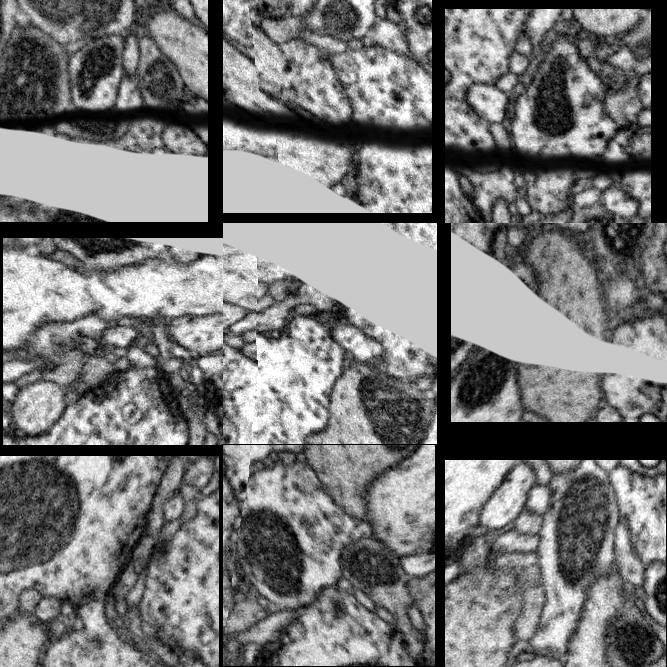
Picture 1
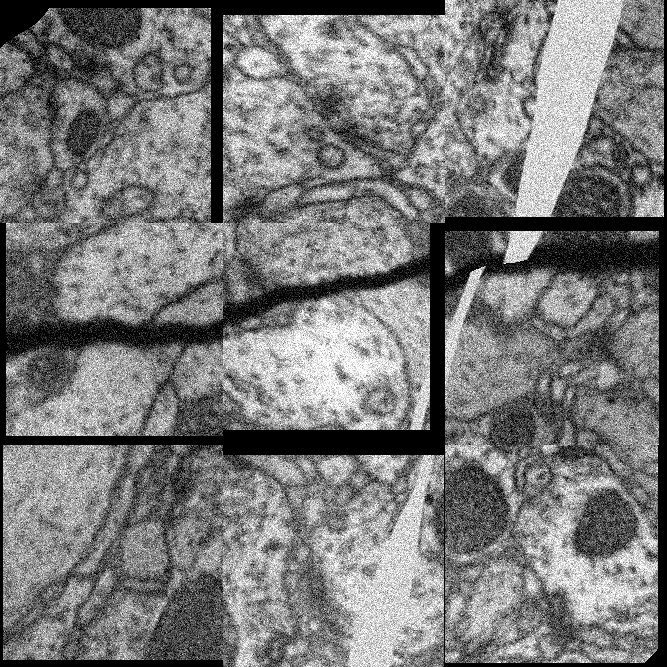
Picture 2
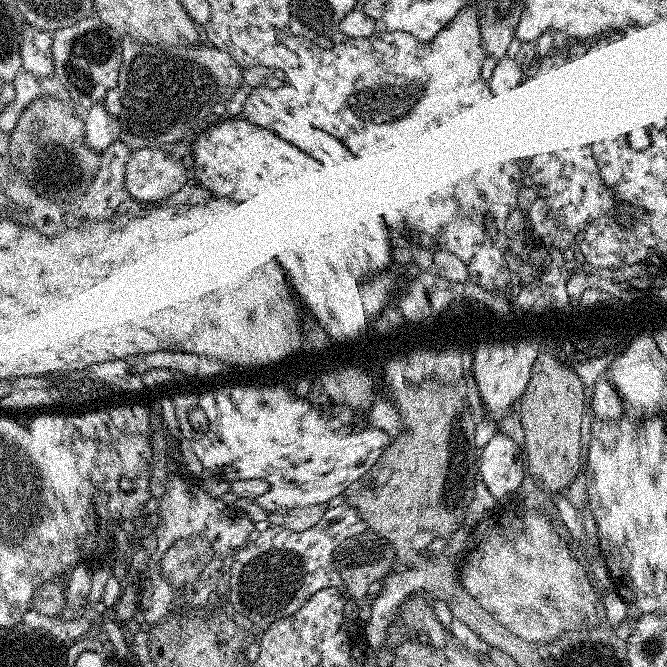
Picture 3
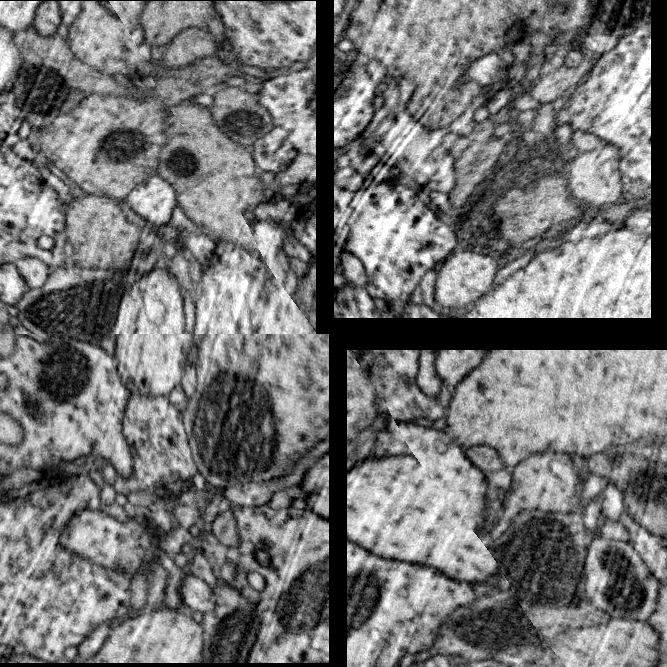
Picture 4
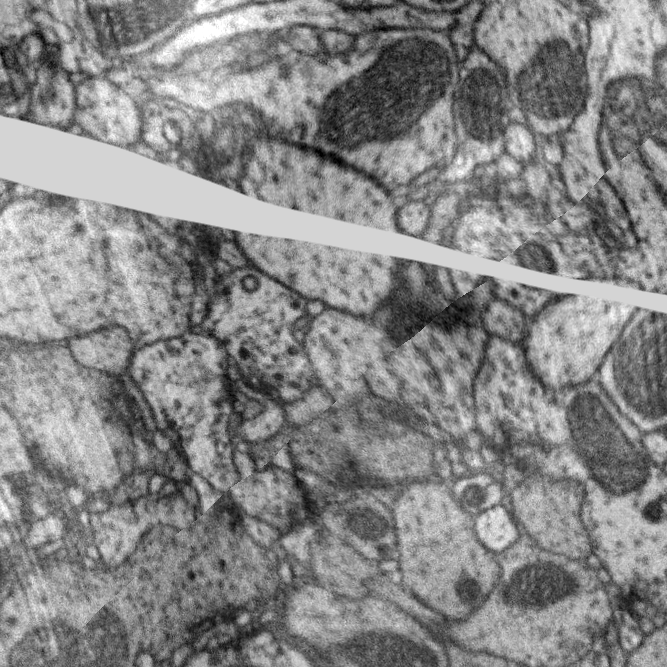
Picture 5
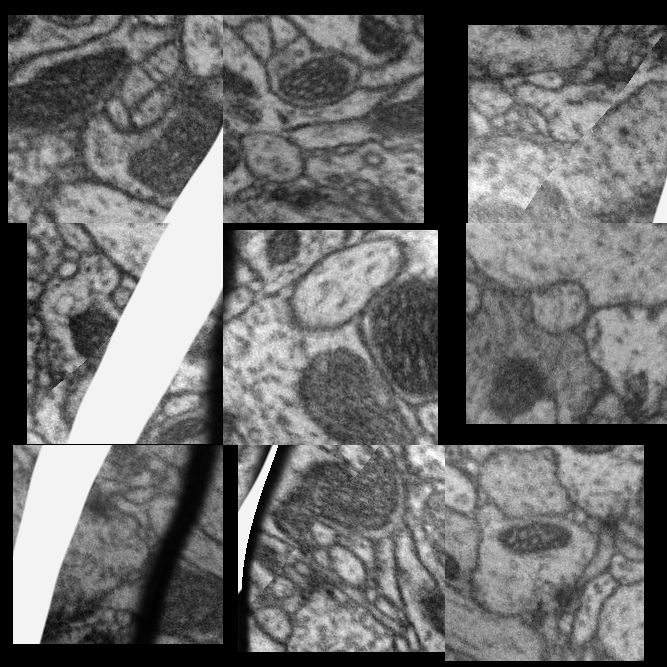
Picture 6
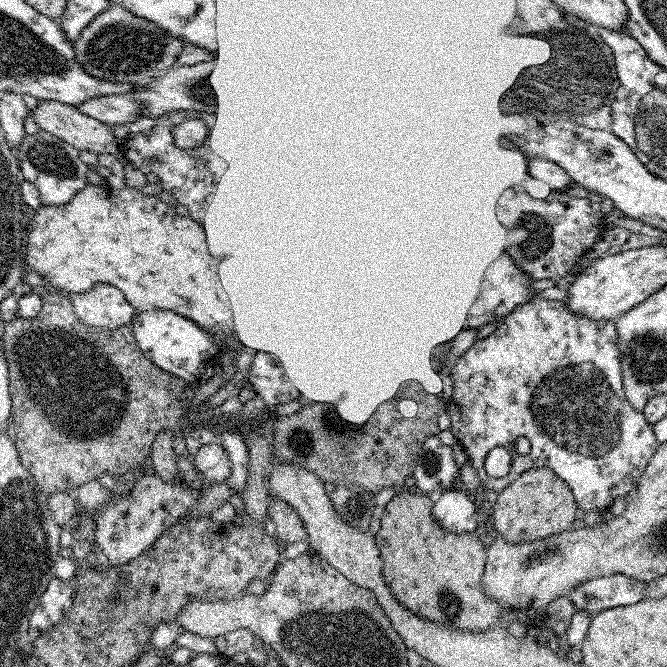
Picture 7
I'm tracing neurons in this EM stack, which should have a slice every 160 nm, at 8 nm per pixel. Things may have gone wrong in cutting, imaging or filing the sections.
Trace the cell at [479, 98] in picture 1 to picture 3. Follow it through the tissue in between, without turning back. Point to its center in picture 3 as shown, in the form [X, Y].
[504, 80]

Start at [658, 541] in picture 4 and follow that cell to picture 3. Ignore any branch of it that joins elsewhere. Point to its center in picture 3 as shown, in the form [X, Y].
[36, 48]

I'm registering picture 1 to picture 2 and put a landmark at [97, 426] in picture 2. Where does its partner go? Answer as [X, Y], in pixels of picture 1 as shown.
[79, 290]

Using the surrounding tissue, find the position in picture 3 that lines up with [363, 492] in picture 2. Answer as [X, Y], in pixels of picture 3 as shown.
[235, 515]

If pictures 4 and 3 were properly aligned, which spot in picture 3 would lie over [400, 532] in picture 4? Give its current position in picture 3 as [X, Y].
[337, 236]

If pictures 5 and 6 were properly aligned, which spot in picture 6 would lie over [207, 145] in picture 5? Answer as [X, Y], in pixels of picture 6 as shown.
[400, 170]

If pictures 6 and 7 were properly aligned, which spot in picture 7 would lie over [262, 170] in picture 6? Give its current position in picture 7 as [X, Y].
[90, 150]

